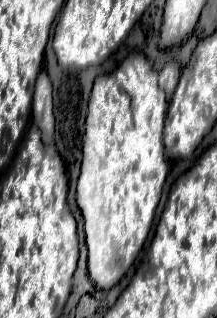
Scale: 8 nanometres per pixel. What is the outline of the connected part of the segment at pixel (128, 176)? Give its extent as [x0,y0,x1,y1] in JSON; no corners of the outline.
[77,52,169,290]

